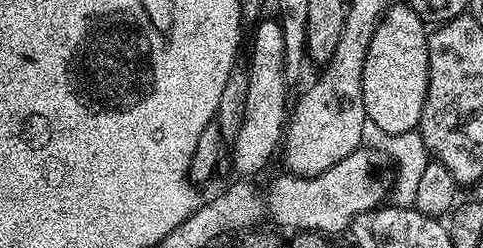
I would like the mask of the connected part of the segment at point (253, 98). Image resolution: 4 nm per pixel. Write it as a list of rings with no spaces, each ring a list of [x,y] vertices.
[[[267,16],[263,17],[255,25],[255,27],[257,28],[252,36],[252,42],[250,44],[250,58],[248,60],[248,65],[246,65],[246,71],[248,74],[247,76],[248,89],[246,91],[246,107],[244,109],[244,121],[242,122],[240,130],[238,130],[238,134],[235,136],[234,140],[231,141],[230,144],[230,148],[232,148],[232,164],[240,173],[242,173],[239,174],[242,176],[250,176],[246,174],[254,174],[260,171],[265,166],[266,162],[271,158],[273,152],[275,155],[275,152],[277,151],[277,148],[279,147],[279,144],[283,139],[285,123],[288,118],[288,102],[286,106],[286,77],[288,77],[288,71],[286,68],[286,45],[284,44],[284,34],[281,23],[278,22],[278,20],[274,19],[273,17],[270,18],[267,18]]]

